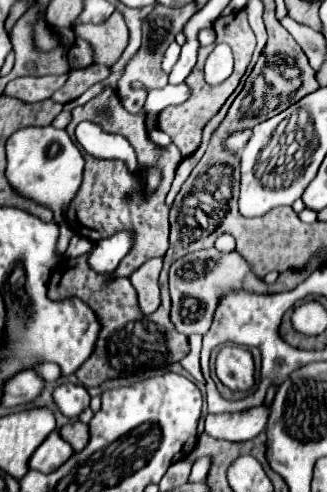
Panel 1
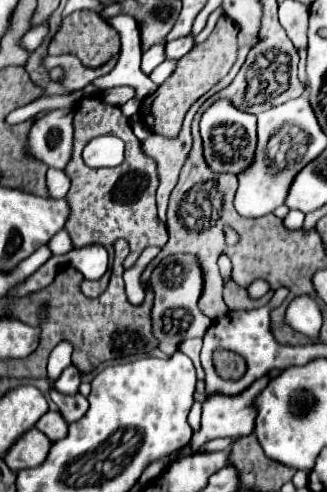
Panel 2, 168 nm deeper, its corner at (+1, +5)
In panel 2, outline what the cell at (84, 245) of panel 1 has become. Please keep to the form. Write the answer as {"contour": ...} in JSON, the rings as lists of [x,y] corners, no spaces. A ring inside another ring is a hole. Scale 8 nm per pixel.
{"contour":[[[61,229],[51,241],[49,241],[49,247],[53,251],[53,255],[65,255],[73,249],[73,241],[69,237],[69,233],[65,229]]]}

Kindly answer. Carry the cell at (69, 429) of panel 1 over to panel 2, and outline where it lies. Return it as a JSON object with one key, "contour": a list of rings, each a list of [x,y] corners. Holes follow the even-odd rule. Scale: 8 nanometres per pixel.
{"contour":[[[47,411],[47,415],[39,419],[37,429],[43,431],[51,441],[59,441],[59,439],[63,439],[63,437],[67,435],[69,423],[63,419],[61,413],[57,413],[57,411]]]}

